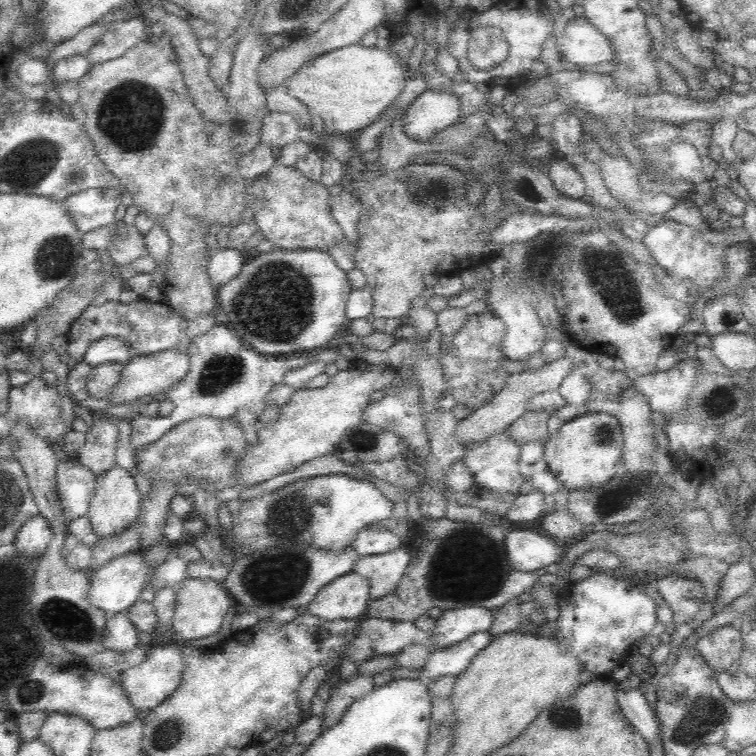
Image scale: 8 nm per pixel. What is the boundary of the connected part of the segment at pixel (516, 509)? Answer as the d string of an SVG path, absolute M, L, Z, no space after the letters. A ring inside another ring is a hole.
M525 489L513 498L504 518L510 522L532 522L541 518L544 506L544 493L535 489Z

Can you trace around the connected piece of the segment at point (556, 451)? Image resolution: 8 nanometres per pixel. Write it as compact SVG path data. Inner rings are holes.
M581 412L549 436L542 458L566 490L596 490L617 475L621 466L622 447L622 427L612 415Z

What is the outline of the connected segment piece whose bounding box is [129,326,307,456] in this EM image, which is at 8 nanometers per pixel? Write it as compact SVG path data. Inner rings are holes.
M213 326L206 334L194 338L188 346L189 369L187 376L178 382L168 393L174 403L171 414L164 416L145 416L131 414L131 434L129 446L134 451L134 456L160 440L166 432L198 416L211 416L218 419L232 419L240 409L248 409L260 416L264 412L264 399L268 392L272 392L276 384L283 382L288 371L304 366L304 358L294 354L286 356L260 356L248 346L244 346L240 338L236 338L226 326Z

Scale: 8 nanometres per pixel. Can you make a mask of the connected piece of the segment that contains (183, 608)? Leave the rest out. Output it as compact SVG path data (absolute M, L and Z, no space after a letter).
M184 577L175 586L175 611L172 618L172 628L177 634L179 643L197 638L206 638L214 632L220 632L222 620L228 612L235 610L235 603L222 583L211 578L199 579Z

